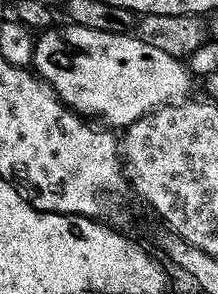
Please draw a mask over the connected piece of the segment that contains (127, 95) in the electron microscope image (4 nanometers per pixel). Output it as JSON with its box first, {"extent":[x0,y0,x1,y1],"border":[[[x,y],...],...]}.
{"extent":[31,23,194,127],"border":[[[71,23],[59,25],[43,30],[35,38],[31,64],[39,77],[50,83],[50,87],[60,96],[61,101],[85,118],[101,117],[105,126],[126,127],[138,120],[143,113],[149,113],[151,109],[157,109],[160,105],[175,105],[191,94],[188,92],[192,89],[194,77],[181,58],[142,43],[131,32],[90,31],[90,27]]]}

